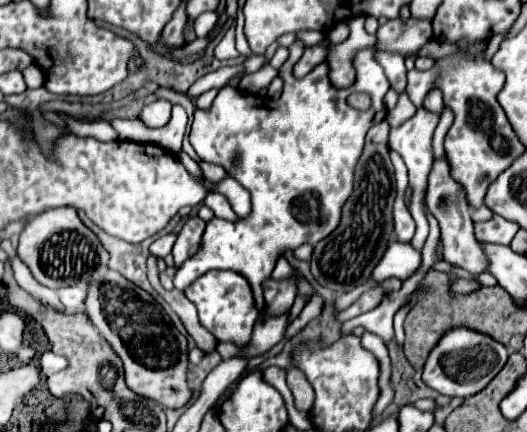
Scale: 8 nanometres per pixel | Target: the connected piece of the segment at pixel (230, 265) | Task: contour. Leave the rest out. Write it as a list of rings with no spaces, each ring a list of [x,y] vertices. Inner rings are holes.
[[[296,39],[288,50],[289,57],[280,68],[280,78],[284,80],[280,100],[268,100],[240,92],[234,86],[224,86],[218,90],[210,108],[194,112],[190,128],[190,144],[200,160],[222,166],[226,174],[236,178],[252,196],[250,218],[238,220],[230,228],[216,228],[216,232],[222,230],[222,238],[226,238],[220,242],[214,242],[214,226],[206,226],[198,252],[174,274],[174,286],[178,290],[184,290],[198,276],[214,268],[234,270],[250,282],[260,312],[250,346],[238,348],[231,342],[220,342],[216,349],[222,360],[234,354],[252,360],[270,352],[284,338],[290,326],[290,310],[280,316],[270,316],[264,304],[262,282],[270,278],[284,250],[298,248],[304,242],[316,244],[338,226],[340,208],[352,194],[352,174],[362,154],[362,144],[352,146],[352,142],[364,142],[368,128],[386,116],[382,100],[390,86],[382,66],[374,60],[372,48],[354,54],[356,82],[344,90],[332,86],[326,62],[304,78],[294,78],[293,65],[303,55],[305,46]],[[354,90],[370,90],[372,104],[368,110],[356,110],[348,104],[348,96],[354,94]]]

